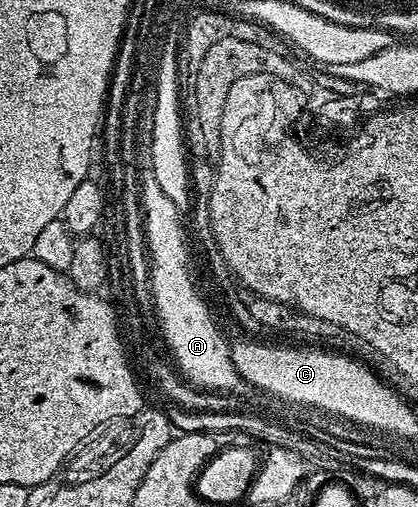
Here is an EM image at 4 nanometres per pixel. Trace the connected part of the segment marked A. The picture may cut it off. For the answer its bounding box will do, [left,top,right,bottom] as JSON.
[133,148,244,393]

